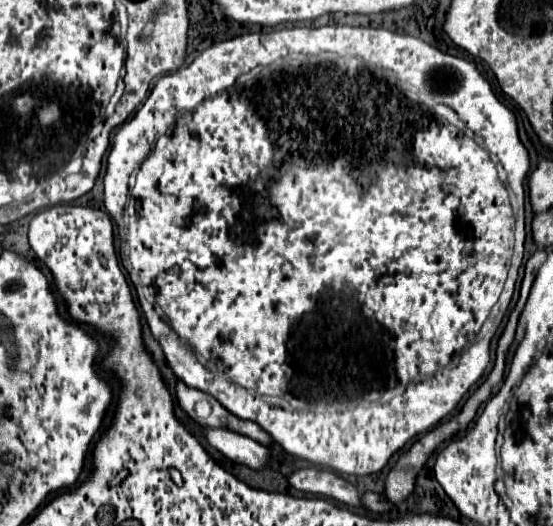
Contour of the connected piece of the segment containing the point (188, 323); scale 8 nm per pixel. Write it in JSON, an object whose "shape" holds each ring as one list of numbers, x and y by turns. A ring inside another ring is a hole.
{"shape":[[334,25,246,33,211,45,197,55,191,65,159,77,145,103,117,129,103,183,105,209,118,229,119,255,126,255,120,256,121,263,134,284,147,325,165,351,173,373,185,385,213,395,239,419,255,421,287,453,339,473,369,475,381,471,391,455,415,435,435,427,447,417,487,369,491,337,508,309,523,261,523,181,527,169,529,155,519,141,515,117,499,103,491,85,479,75,475,65,471,67,469,61,444,53,411,35,369,26],[138,170,137,201,133,201,133,197,129,199,129,178],[157,305,167,315,171,327,157,327],[173,331,181,343,189,347,185,349,187,353,173,349]]}

